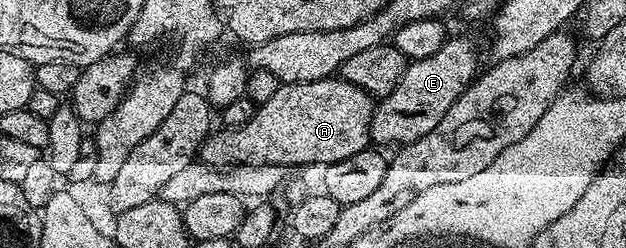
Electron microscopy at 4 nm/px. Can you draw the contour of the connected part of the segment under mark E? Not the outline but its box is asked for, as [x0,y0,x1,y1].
[371,37,480,148]

